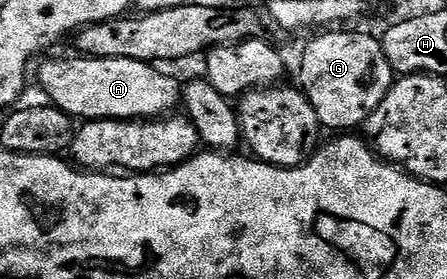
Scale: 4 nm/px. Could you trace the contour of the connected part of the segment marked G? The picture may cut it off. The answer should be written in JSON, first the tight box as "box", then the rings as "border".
{"box":[300,30,394,130],"border":[[[324,30],[304,48],[304,57],[300,60],[300,81],[305,98],[314,106],[314,114],[318,114],[321,125],[325,129],[356,130],[374,114],[374,110],[386,98],[386,94],[394,83],[394,73],[384,53],[384,45],[379,39],[367,36],[364,32],[342,32],[346,30]]]}

